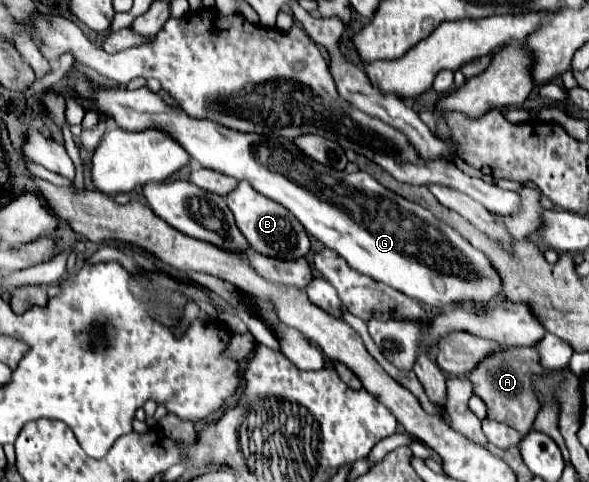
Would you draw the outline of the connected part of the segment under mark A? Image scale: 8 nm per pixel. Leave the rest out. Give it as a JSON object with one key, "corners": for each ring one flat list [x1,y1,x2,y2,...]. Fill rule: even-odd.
{"corners":[[514,347,484,359,468,375,468,379,474,385,474,395,478,395,488,407,488,417,494,421,502,421,524,435,530,431,536,419,536,413,540,409,540,403,534,395,534,387,530,381,530,371,536,371,532,361,538,361,538,355,532,347]]}

